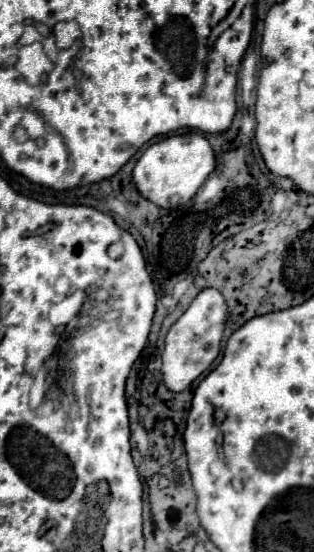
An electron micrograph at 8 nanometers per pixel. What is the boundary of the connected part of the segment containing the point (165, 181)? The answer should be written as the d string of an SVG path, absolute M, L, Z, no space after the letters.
M201 133L171 135L145 149L141 159L133 167L133 181L141 197L155 203L157 207L175 209L193 199L193 195L213 169L215 169L213 149Z

